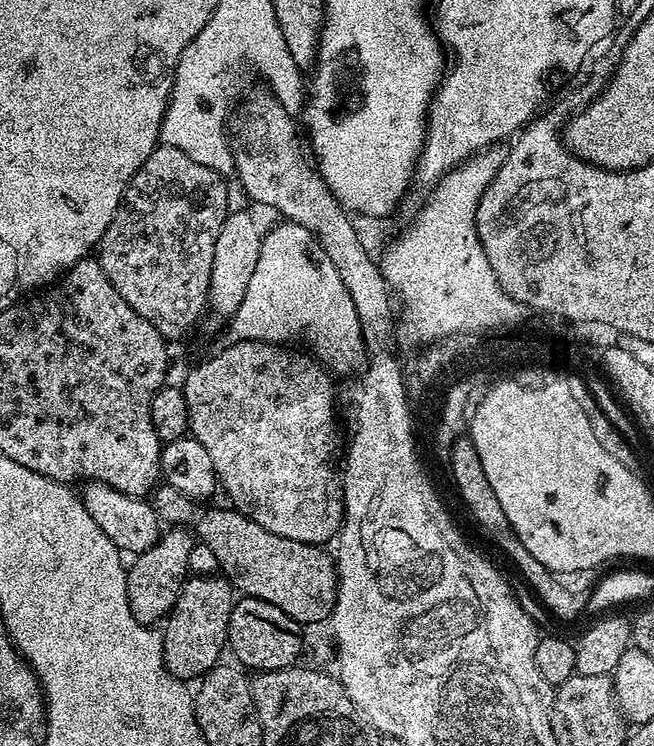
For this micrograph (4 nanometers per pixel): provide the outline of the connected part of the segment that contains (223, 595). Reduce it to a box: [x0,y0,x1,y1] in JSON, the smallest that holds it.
[162,574,234,682]

